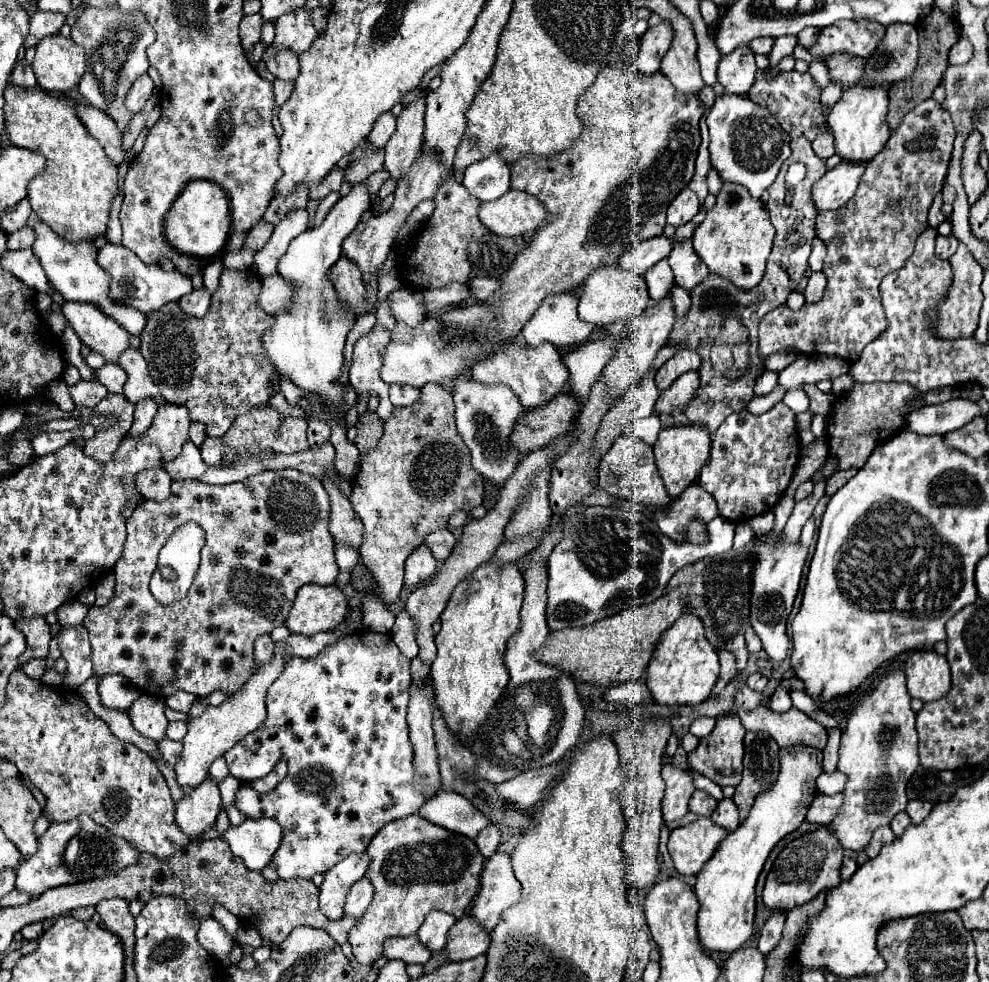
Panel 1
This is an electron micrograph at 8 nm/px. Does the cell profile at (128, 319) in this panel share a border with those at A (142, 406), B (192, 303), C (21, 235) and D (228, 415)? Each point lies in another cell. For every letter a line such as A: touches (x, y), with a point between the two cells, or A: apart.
A: apart
B: apart
C: touches (34, 238)
D: touches (144, 326)

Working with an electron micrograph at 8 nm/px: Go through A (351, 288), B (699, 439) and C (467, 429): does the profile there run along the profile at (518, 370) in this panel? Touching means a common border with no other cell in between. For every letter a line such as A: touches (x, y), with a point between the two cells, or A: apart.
A: apart
B: apart
C: touches (500, 383)

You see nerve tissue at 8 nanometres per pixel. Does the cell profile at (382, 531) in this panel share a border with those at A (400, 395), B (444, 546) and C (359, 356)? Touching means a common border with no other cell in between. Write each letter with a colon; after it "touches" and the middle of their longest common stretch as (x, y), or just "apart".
A: touches (411, 403)
B: touches (433, 531)
C: touches (391, 414)

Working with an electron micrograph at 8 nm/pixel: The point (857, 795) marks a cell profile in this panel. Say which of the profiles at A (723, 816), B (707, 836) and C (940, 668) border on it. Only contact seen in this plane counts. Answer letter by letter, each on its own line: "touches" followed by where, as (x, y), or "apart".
A: apart
B: apart
C: touches (906, 682)

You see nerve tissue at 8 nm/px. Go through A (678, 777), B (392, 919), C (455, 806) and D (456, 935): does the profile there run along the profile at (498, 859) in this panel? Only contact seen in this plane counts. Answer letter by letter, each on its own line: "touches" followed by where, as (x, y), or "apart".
A: apart
B: touches (479, 886)
C: apart
D: touches (478, 923)

